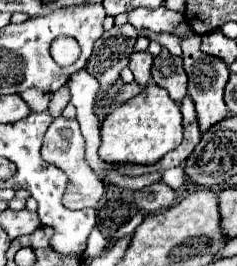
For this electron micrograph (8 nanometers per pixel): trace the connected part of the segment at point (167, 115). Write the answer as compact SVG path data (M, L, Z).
M152 83L146 85L134 99L110 111L102 121L100 135L100 157L104 161L154 165L182 143L182 113L180 107L168 97L168 91Z

